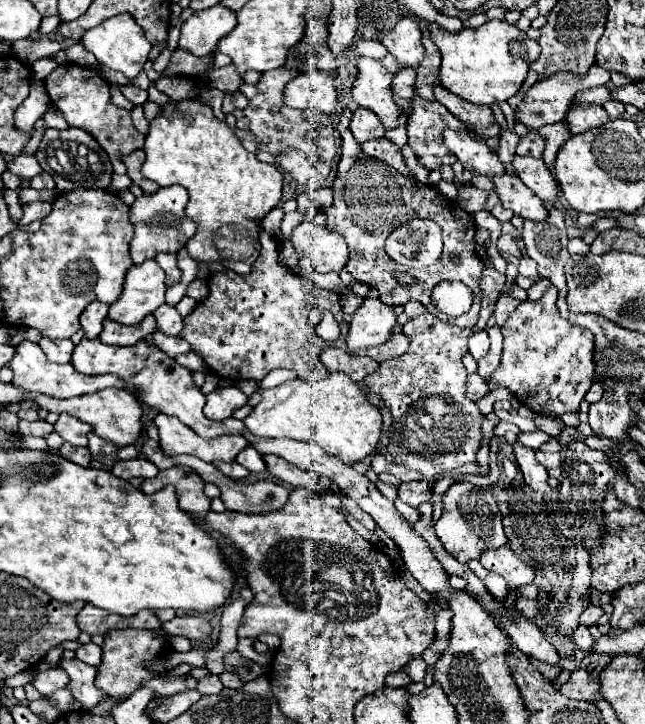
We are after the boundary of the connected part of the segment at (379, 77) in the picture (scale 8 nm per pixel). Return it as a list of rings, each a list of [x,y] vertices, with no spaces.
[[[356,56],[358,76],[350,88],[352,100],[358,106],[372,110],[386,130],[392,130],[398,120],[398,108],[392,100],[392,74],[378,62],[366,56]]]

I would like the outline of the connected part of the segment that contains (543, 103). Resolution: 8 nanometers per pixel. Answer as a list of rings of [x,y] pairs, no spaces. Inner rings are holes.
[[[594,64],[594,66],[588,70],[588,74],[584,74],[584,76],[576,76],[576,74],[564,72],[564,74],[554,74],[554,76],[550,76],[550,78],[544,78],[544,80],[540,80],[540,82],[536,82],[536,84],[524,94],[522,102],[518,102],[514,120],[520,122],[520,124],[524,124],[524,126],[528,126],[528,128],[534,128],[534,130],[540,128],[540,126],[546,126],[546,124],[562,122],[564,116],[566,116],[566,112],[568,112],[568,104],[570,104],[570,100],[574,98],[574,94],[576,94],[578,90],[604,86],[604,84],[608,84],[608,80],[610,80],[610,72],[604,70],[604,68],[600,68],[600,66],[596,66],[596,64]]]

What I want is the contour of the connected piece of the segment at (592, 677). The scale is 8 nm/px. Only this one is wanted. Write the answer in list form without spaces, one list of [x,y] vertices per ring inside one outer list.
[[[598,654],[600,666],[592,674],[586,672],[586,666],[576,669],[572,672],[570,680],[560,688],[560,692],[568,698],[574,698],[574,700],[596,702],[596,696],[600,694],[599,674],[608,666],[608,660],[612,660],[612,658],[608,654]]]

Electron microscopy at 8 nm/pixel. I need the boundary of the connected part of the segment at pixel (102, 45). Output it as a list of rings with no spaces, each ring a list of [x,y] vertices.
[[[128,14],[112,16],[108,20],[104,20],[102,24],[98,24],[96,28],[88,30],[82,36],[82,44],[86,50],[90,50],[96,56],[96,60],[100,64],[104,64],[116,72],[122,72],[130,80],[134,80],[138,76],[138,72],[144,68],[152,49],[152,44],[146,39],[143,29]]]

